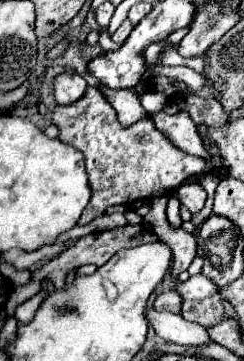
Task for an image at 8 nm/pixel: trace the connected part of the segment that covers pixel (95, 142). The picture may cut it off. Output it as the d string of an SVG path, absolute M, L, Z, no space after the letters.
M88 88L86 94L70 104L56 106L52 114L60 130L60 140L78 148L86 156L86 170L92 188L92 198L80 216L80 226L102 216L108 206L132 204L140 198L156 198L176 188L182 180L200 174L206 168L204 158L188 156L178 150L154 126L152 118L140 118L134 126L122 126L100 88Z

